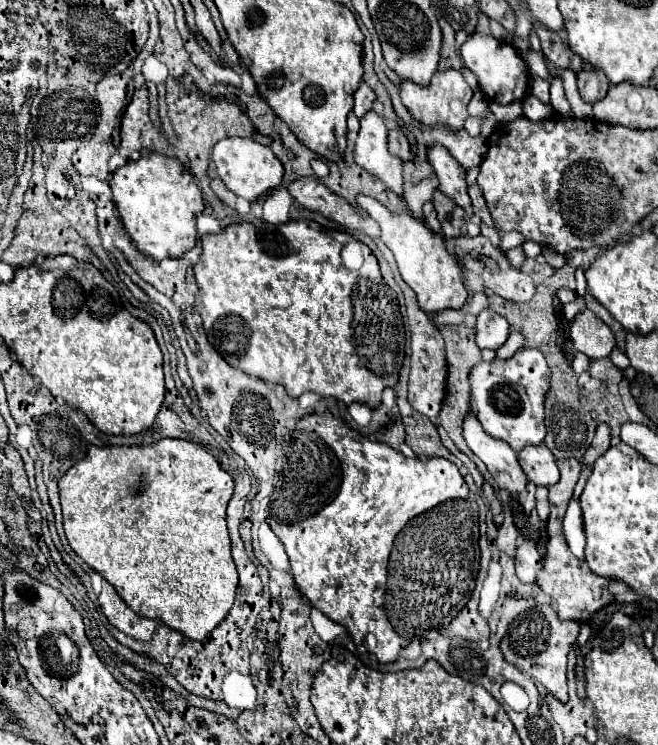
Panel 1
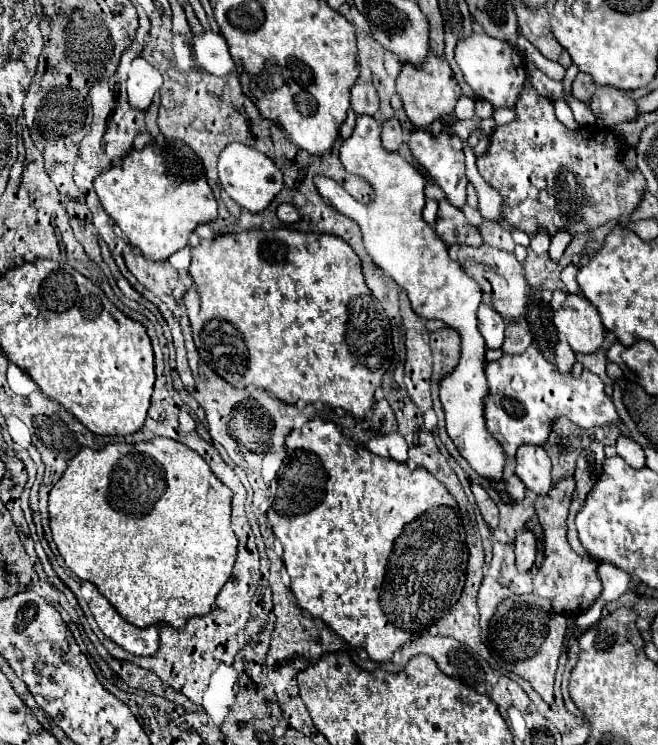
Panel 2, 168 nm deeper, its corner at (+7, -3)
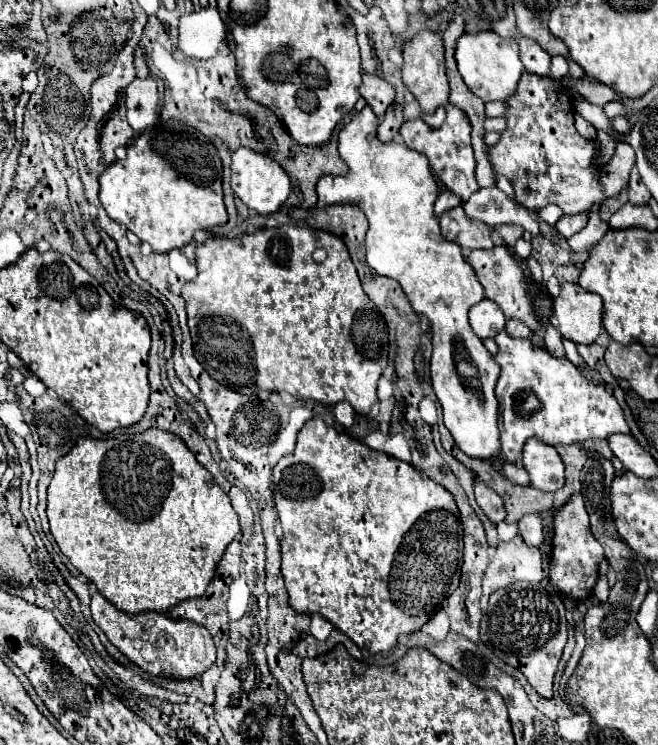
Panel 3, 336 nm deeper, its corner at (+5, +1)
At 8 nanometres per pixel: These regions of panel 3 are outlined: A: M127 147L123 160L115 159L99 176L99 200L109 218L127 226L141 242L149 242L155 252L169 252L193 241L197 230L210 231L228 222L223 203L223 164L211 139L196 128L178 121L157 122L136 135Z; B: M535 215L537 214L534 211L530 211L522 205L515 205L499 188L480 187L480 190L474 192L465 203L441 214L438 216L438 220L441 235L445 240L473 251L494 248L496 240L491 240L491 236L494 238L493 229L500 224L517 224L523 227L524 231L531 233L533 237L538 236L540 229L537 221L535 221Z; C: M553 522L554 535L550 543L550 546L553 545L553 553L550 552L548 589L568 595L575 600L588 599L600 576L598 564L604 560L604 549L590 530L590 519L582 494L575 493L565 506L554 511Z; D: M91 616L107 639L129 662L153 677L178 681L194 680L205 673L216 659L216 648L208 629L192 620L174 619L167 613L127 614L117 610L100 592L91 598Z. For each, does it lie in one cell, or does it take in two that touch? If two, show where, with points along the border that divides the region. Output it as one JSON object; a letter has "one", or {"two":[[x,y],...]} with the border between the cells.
{"A":"one","B":{"two":[[462,205],[462,210],[468,217],[482,221],[492,229]]},"C":"one","D":"one"}

